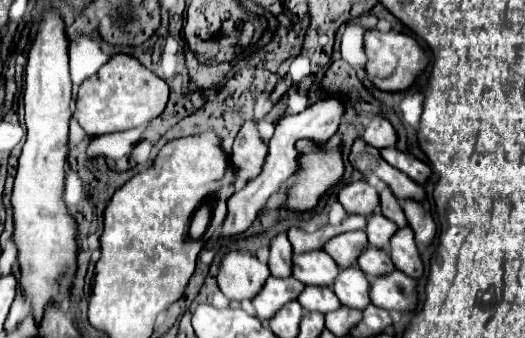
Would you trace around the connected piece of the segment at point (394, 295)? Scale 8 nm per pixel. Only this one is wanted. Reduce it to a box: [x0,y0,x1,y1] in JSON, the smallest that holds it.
[369,270,417,310]

